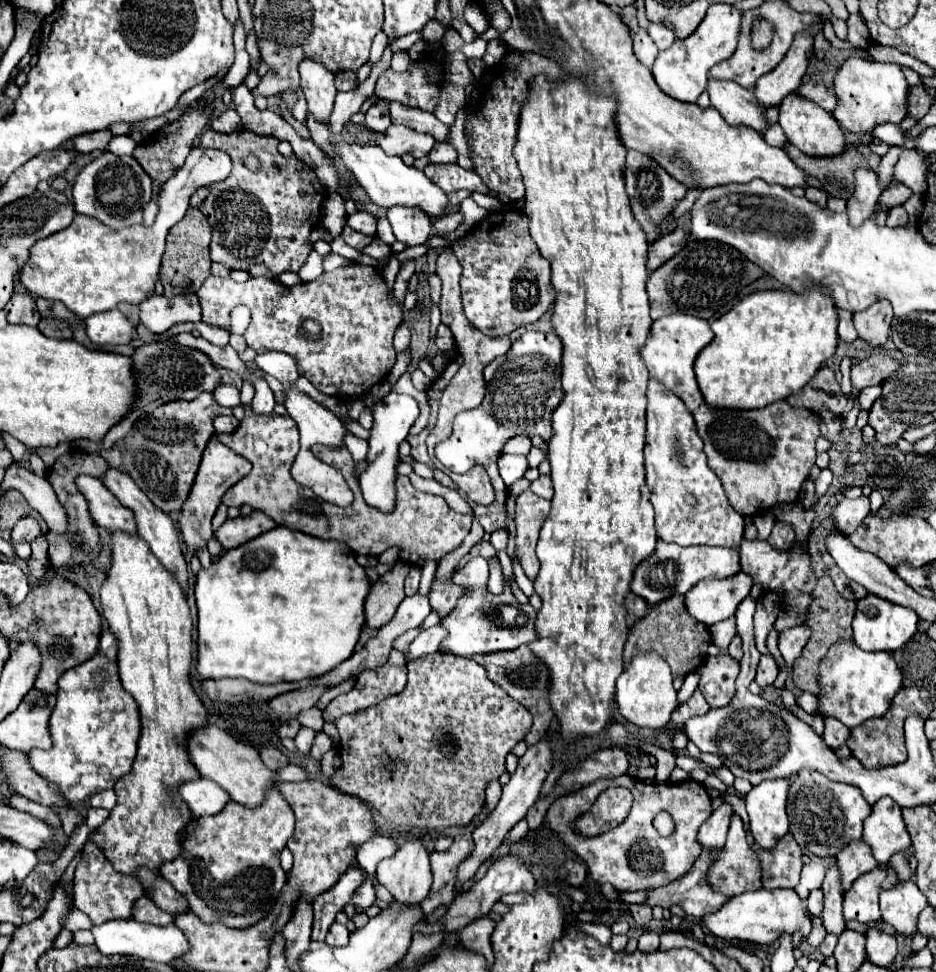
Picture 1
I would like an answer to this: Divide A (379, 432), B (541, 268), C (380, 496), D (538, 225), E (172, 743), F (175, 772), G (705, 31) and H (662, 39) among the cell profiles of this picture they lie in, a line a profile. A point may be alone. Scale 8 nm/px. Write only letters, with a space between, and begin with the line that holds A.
A C
B
D
E F
G
H

